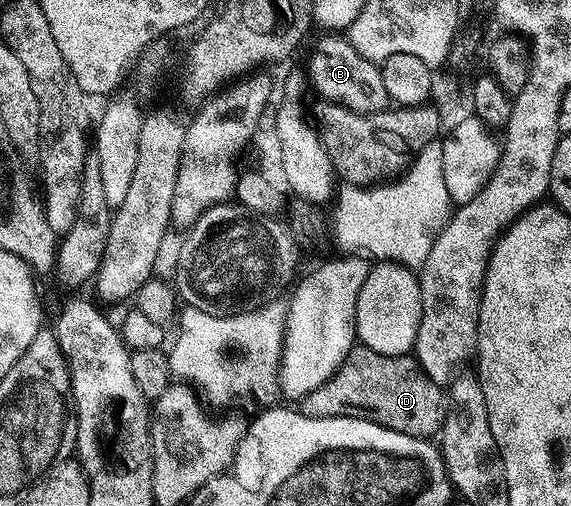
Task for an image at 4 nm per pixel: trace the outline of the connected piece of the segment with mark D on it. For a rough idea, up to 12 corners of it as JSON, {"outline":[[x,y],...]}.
{"outline":[[353,345],[301,400],[307,417],[365,419],[424,439],[444,386],[414,356]]}

